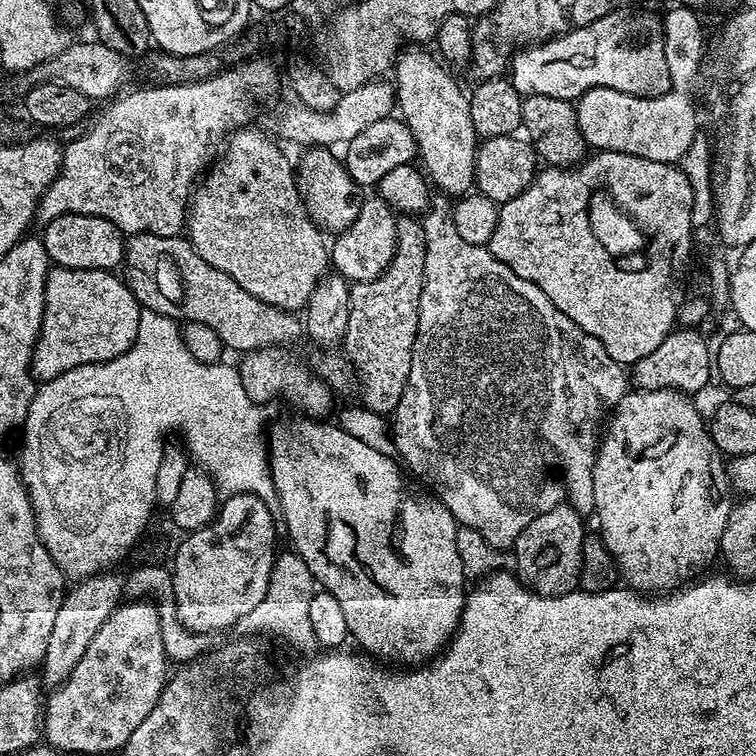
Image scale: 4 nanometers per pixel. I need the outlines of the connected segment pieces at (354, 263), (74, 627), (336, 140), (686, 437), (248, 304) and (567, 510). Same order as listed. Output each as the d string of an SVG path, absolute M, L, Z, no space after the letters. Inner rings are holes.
M379 198L365 199L358 216L347 229L341 231L336 241L330 244L330 264L339 275L352 284L370 282L378 278L390 266L396 249L398 230L396 229L397 213L386 201Z
M112 572L98 576L83 577L73 589L65 593L59 606L57 617L54 618L53 629L46 646L46 654L40 663L41 681L50 688L60 687L81 661L90 642L102 625L108 621L110 614L119 607L123 595L123 583Z
M377 78L349 92L341 92L332 110L319 112L313 108L295 106L288 108L276 120L275 135L281 141L301 144L301 149L322 147L331 149L334 144L345 146L374 122L391 117L397 111L396 86L391 79Z
M668 388L649 392L643 390L625 392L607 421L594 466L594 516L600 519L598 534L606 542L610 554L616 559L616 567L620 570L623 583L641 594L667 594L689 583L697 574L703 573L705 571L703 568L712 559L717 559L722 530L726 530L726 522L732 513L733 503L734 492L728 482L725 457L716 448L712 435L708 433L706 420L700 416L693 401L685 393L672 392Z
M149 232L129 235L124 245L122 279L141 309L157 312L177 322L202 323L203 326L214 330L225 349L233 348L234 351L240 352L239 354L258 351L260 348L288 346L291 340L302 336L301 321L293 313L262 302L254 298L254 294L242 290L242 286L238 286L234 278L222 274L222 270L214 270L210 262L203 260L183 235L159 236Z
M565 502L554 506L554 510L546 510L546 514L538 514L538 518L518 534L514 545L514 572L528 591L540 596L561 596L580 588L582 542L586 535L584 520L581 513Z

